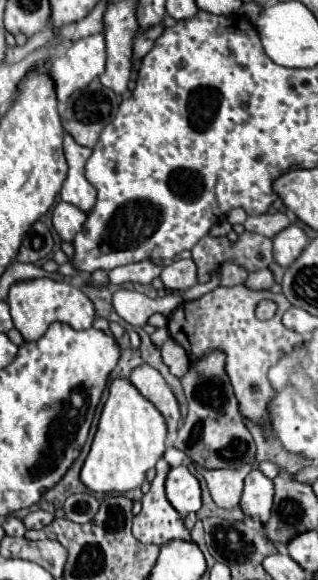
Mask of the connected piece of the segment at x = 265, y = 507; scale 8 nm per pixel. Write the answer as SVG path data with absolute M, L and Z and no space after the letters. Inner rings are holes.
M253 467L251 473L245 477L241 509L245 511L245 515L259 515L261 523L265 523L271 513L271 503L273 503L273 481Z

